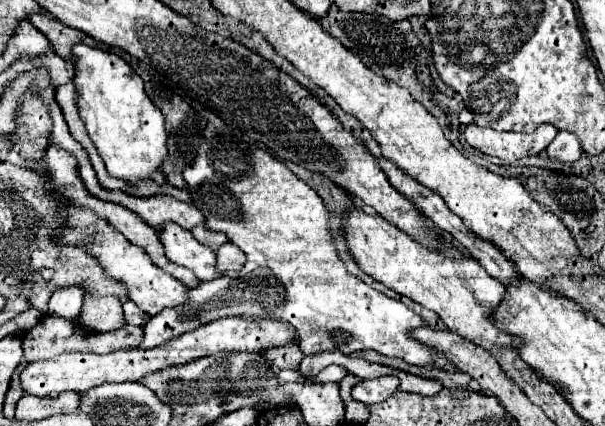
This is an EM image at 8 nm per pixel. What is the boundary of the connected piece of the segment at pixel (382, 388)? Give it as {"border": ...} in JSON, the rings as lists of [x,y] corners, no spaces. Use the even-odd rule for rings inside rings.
{"border":[[[378,377],[378,379],[366,379],[360,385],[354,387],[354,399],[366,403],[366,405],[374,405],[374,403],[382,403],[388,397],[392,397],[398,391],[398,377]]]}

